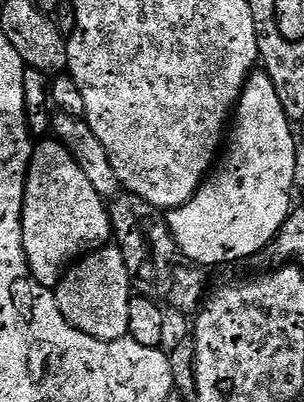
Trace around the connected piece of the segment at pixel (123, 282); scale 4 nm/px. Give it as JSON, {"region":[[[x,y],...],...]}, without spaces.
{"region":[[[107,244],[82,255],[53,287],[53,292],[60,316],[64,316],[72,328],[105,342],[129,335],[128,304],[132,297],[132,283],[128,264],[124,264],[124,256],[116,244]]]}

